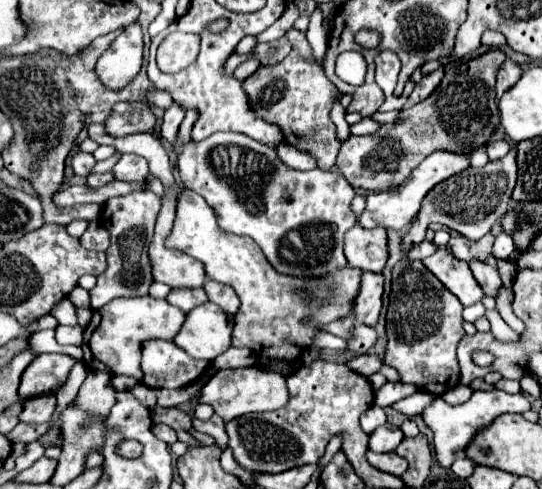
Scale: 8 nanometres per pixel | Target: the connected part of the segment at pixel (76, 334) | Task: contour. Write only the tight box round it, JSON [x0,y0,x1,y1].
[56,325,84,345]

